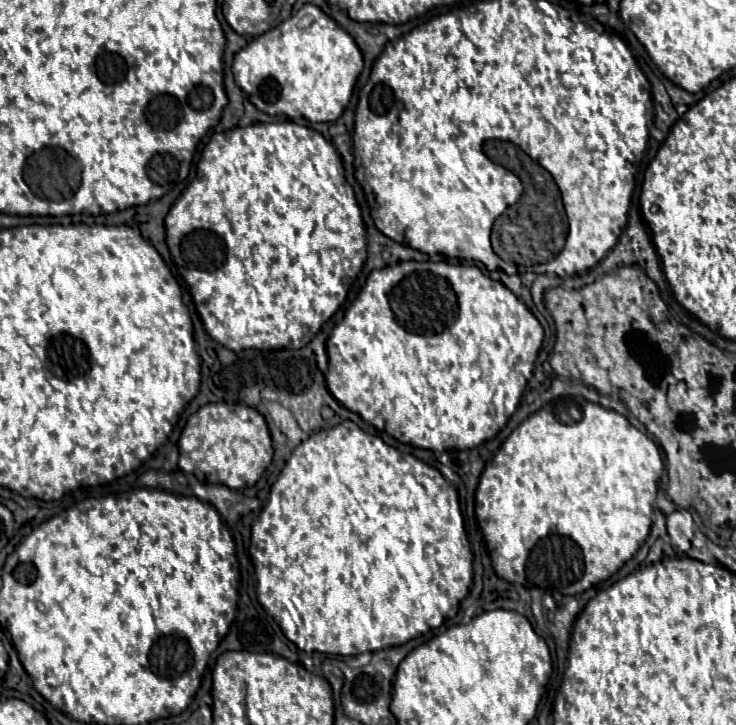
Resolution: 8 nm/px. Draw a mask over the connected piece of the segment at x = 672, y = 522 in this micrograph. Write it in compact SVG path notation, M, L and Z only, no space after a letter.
M687 510L674 511L666 517L666 528L675 551L686 553L694 538L694 521Z

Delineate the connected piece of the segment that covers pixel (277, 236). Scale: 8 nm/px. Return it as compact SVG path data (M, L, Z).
M291 120L255 123L247 127L237 126L223 134L213 134L203 150L195 180L169 210L165 218L165 230L167 230L167 246L171 250L175 266L191 288L191 296L195 300L195 306L199 310L207 334L225 348L237 352L243 348L257 348L257 350L303 348L345 302L347 292L365 262L365 226L361 220L361 210L357 206L351 184L345 180L343 162L335 146L329 140L325 140L317 130L299 126Z

